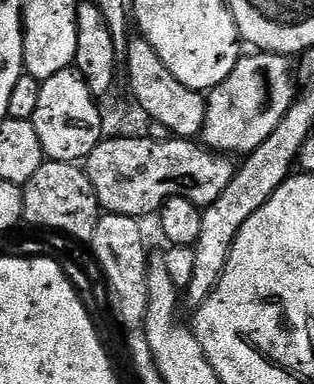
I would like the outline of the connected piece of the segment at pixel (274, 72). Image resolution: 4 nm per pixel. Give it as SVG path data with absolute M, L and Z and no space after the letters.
M261 51L251 52L238 58L236 67L224 83L220 83L216 88L209 90L206 102L206 122L200 134L201 144L211 151L217 151L227 155L245 155L260 147L272 131L284 119L287 111L294 106L296 92L294 93L294 69L290 66L291 58L281 53L263 53Z

